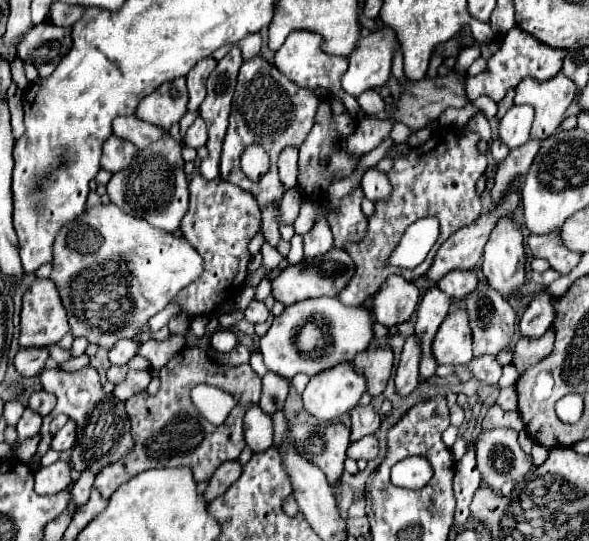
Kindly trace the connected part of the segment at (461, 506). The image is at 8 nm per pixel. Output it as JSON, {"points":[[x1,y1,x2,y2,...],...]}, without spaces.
{"points":[[471,444,455,468,453,488,455,488,455,498,457,498,457,508,455,508,457,524,463,524,469,518,469,504,471,504,479,486,481,486,481,472,477,470,475,448]]}

